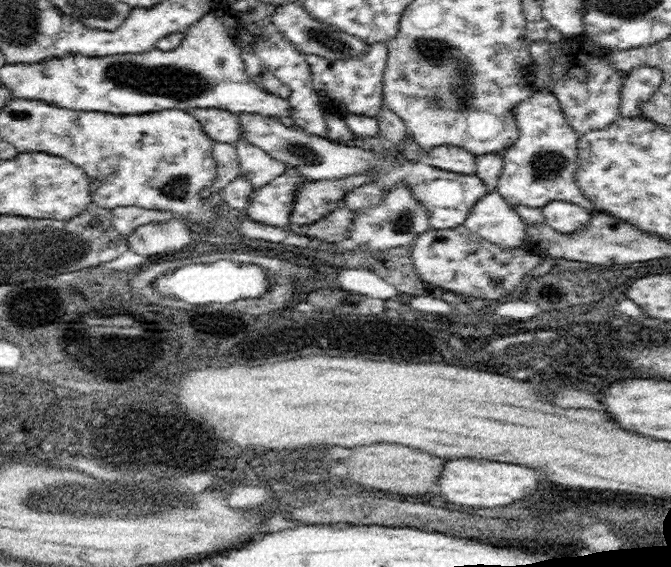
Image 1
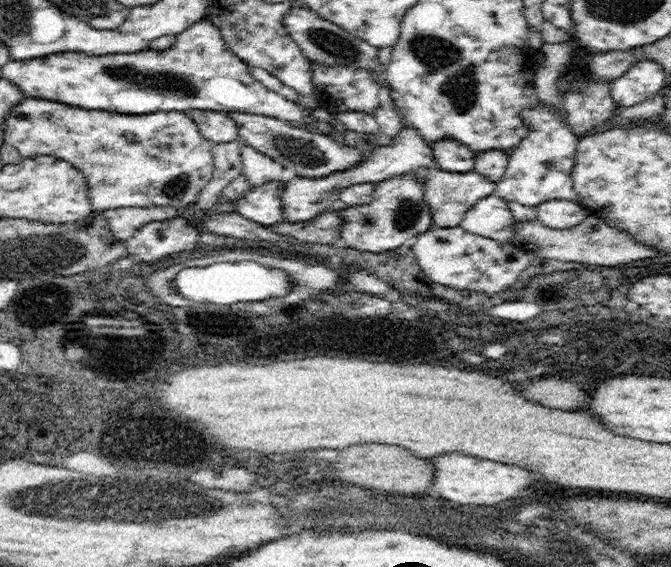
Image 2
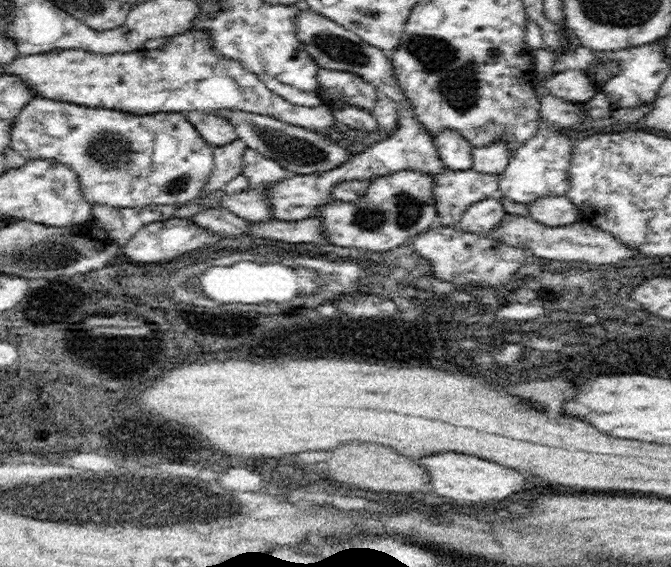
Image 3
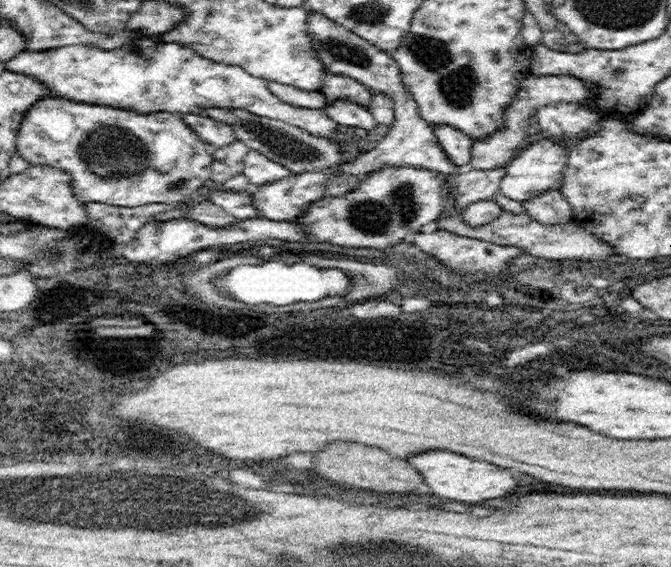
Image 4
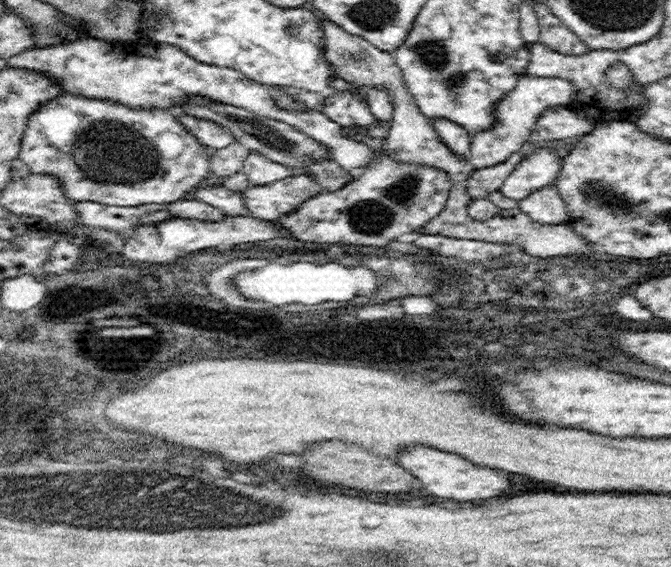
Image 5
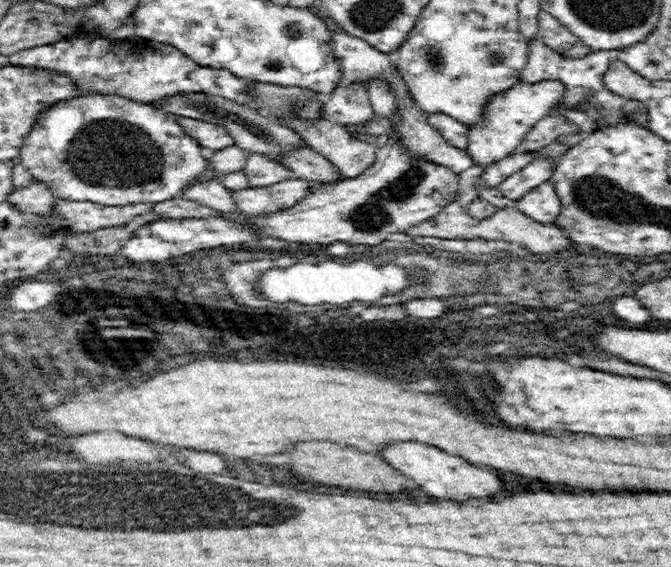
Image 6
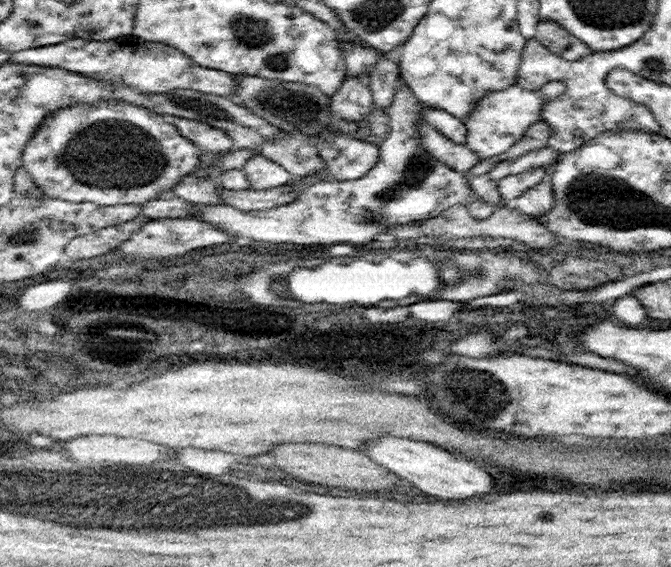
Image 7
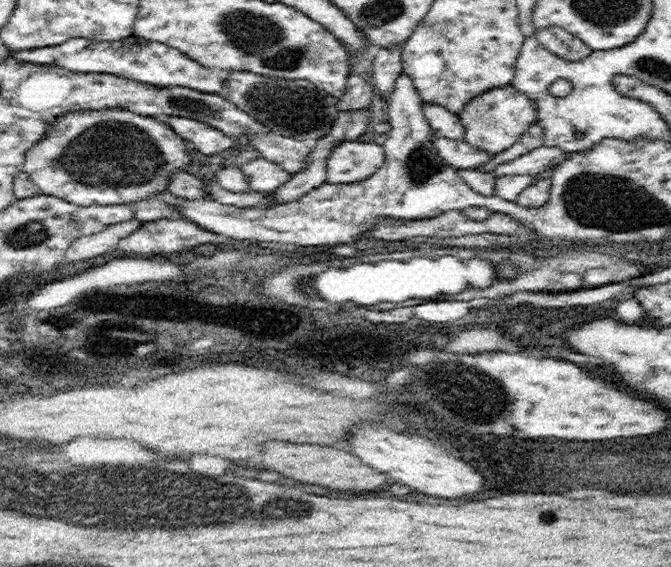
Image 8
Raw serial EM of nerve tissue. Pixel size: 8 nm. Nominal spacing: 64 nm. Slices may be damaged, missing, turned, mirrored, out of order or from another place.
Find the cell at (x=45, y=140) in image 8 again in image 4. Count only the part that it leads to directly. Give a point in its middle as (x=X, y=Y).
(x=114, y=156)

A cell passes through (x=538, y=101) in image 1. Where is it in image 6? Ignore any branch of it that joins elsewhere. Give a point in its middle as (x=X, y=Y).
(x=515, y=187)

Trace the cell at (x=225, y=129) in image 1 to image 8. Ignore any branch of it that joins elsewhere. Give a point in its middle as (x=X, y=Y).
(x=208, y=140)

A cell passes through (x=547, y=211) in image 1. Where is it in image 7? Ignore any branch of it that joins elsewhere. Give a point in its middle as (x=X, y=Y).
(x=537, y=201)

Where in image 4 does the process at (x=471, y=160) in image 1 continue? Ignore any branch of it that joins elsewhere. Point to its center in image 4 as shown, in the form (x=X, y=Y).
(x=458, y=146)

